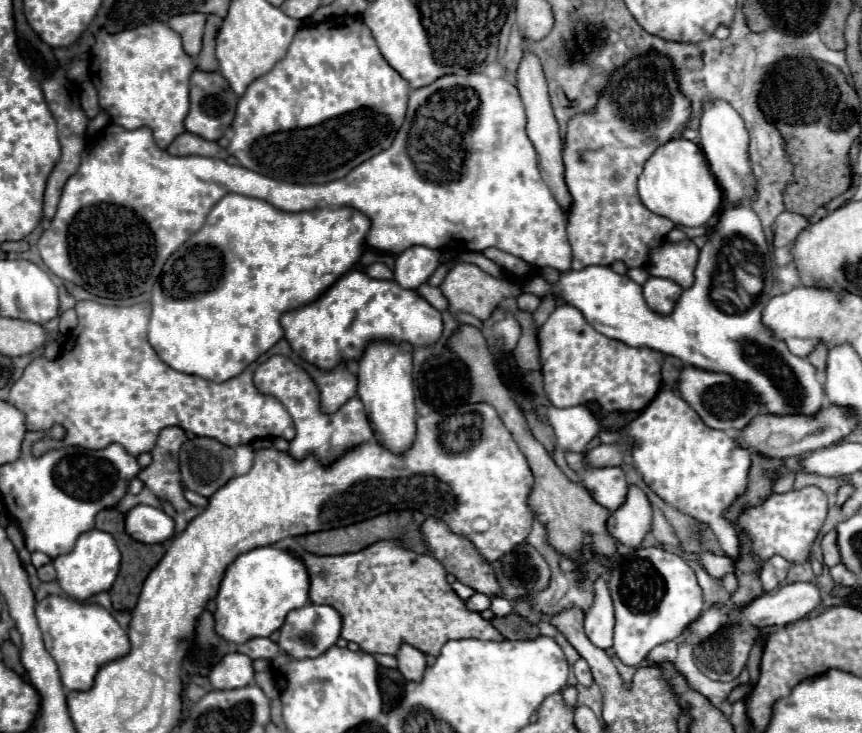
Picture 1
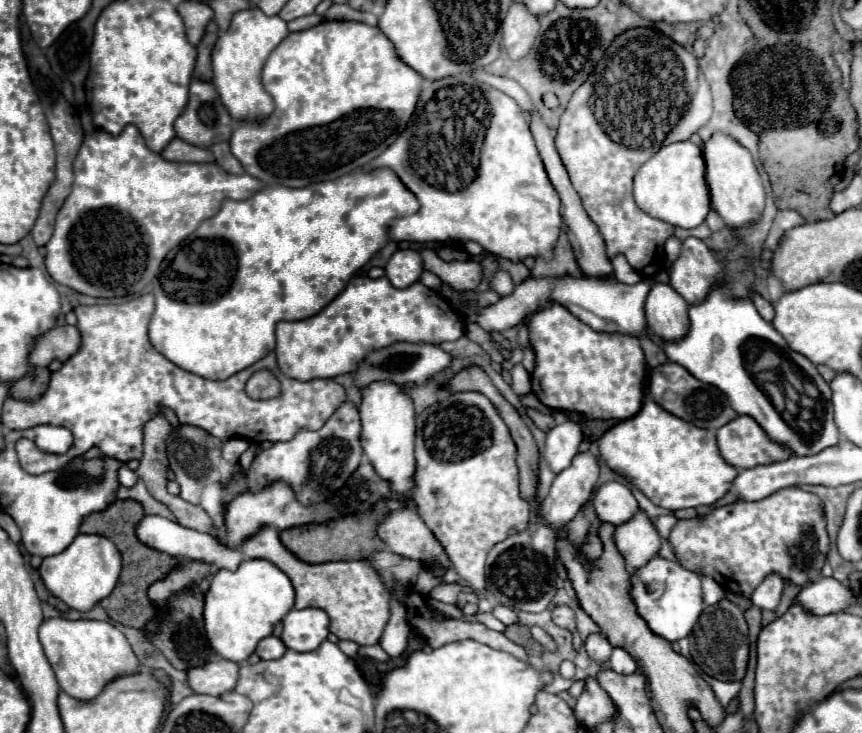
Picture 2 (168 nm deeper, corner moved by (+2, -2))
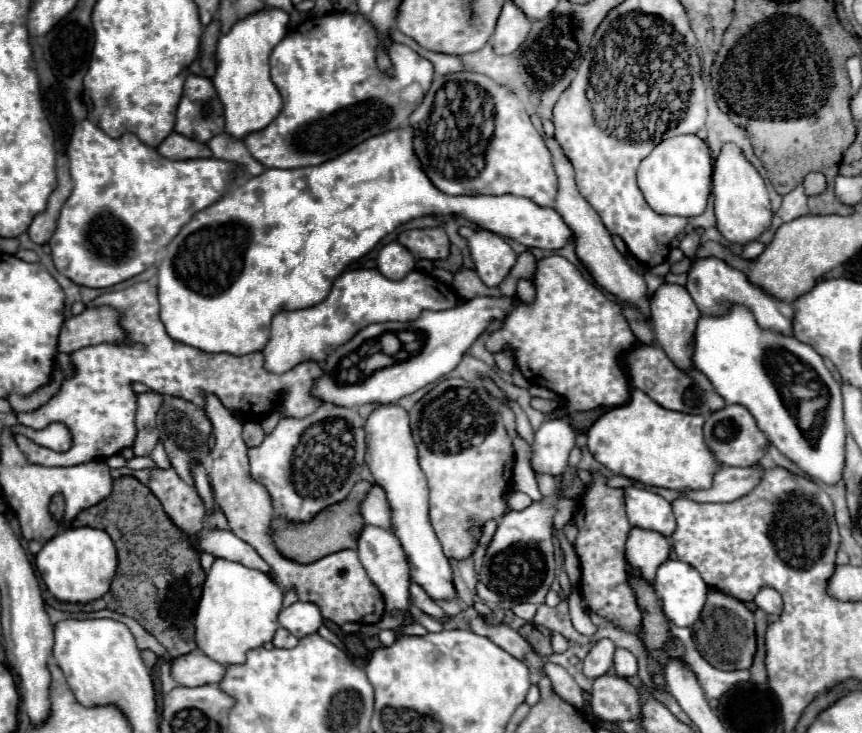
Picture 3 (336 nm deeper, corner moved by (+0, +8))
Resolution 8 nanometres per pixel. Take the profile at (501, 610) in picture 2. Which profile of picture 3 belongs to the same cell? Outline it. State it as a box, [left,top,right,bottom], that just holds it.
[512,604,536,622]

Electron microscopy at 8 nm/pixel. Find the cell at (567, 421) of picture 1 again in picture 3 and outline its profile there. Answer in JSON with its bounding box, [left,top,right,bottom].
[532,418,576,476]

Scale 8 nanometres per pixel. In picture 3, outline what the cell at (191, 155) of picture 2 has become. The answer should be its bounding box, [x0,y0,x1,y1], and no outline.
[158,132,212,160]

